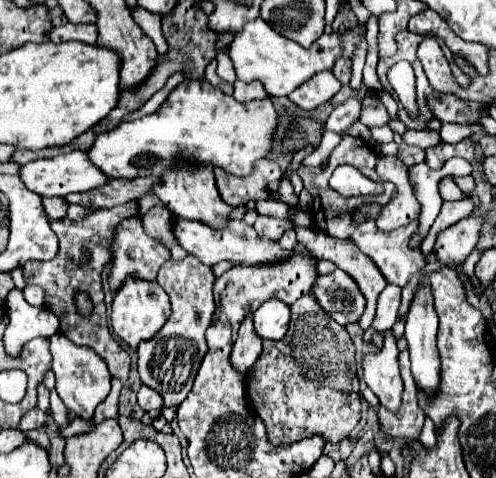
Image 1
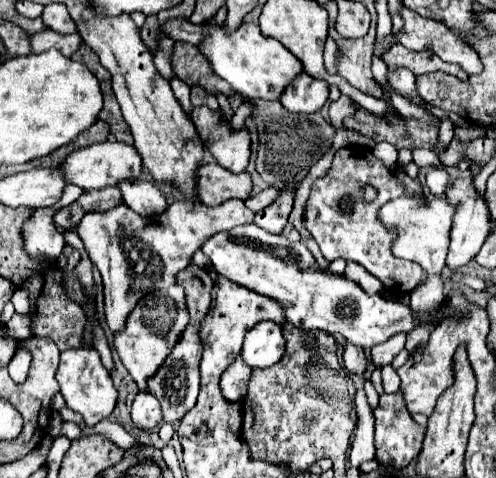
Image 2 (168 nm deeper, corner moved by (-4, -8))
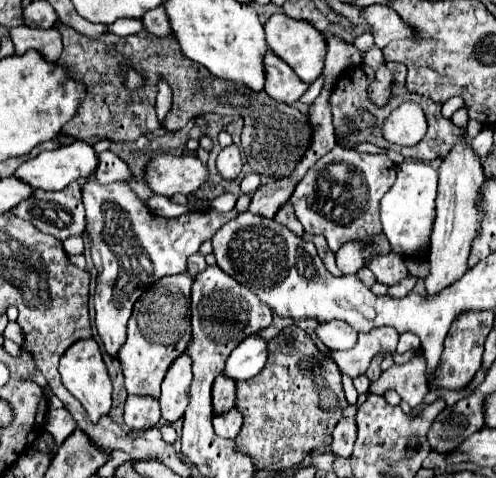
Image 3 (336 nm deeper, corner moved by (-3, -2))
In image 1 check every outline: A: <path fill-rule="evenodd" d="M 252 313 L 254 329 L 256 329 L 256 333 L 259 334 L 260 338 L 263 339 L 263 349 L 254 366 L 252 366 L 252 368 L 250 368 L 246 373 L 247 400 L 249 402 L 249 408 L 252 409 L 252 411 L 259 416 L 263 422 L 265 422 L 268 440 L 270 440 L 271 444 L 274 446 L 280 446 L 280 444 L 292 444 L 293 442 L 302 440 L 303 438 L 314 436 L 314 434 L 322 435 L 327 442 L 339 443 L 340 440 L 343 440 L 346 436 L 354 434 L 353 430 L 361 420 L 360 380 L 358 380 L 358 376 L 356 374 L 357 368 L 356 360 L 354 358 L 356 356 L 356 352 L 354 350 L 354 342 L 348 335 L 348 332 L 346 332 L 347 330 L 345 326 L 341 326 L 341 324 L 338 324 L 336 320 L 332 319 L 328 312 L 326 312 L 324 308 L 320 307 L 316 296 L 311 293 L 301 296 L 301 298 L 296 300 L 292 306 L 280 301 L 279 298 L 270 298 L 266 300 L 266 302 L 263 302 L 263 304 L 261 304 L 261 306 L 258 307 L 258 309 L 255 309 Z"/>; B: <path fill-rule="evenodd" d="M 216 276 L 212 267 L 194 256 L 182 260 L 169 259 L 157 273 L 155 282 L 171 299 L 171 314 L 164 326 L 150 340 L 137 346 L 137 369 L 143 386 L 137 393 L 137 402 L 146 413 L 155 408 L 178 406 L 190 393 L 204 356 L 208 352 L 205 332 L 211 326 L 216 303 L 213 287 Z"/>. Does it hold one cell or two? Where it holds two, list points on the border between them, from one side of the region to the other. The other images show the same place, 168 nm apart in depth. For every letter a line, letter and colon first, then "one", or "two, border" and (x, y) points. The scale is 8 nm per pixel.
A: two, border (290, 306), (290, 319), (285, 334), (279, 339), (266, 338), (263, 340)
B: two, border (143, 385), (151, 387), (163, 399), (164, 406)

